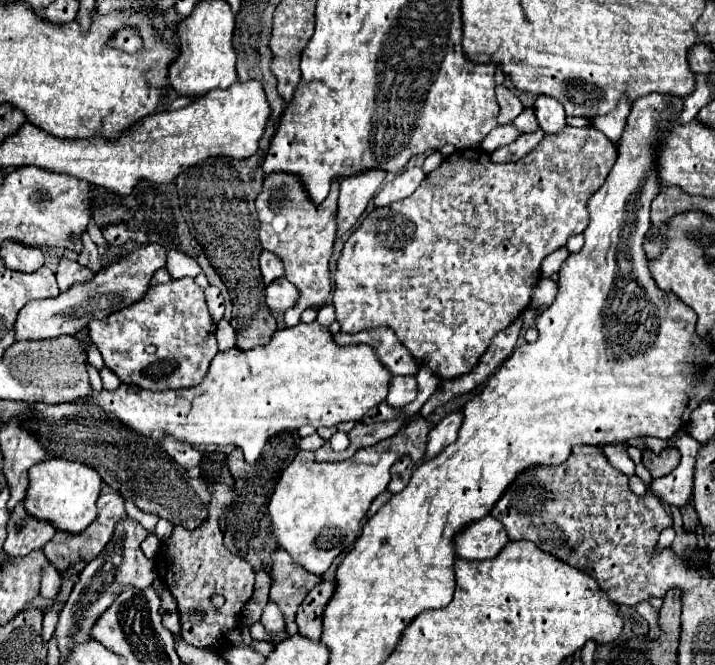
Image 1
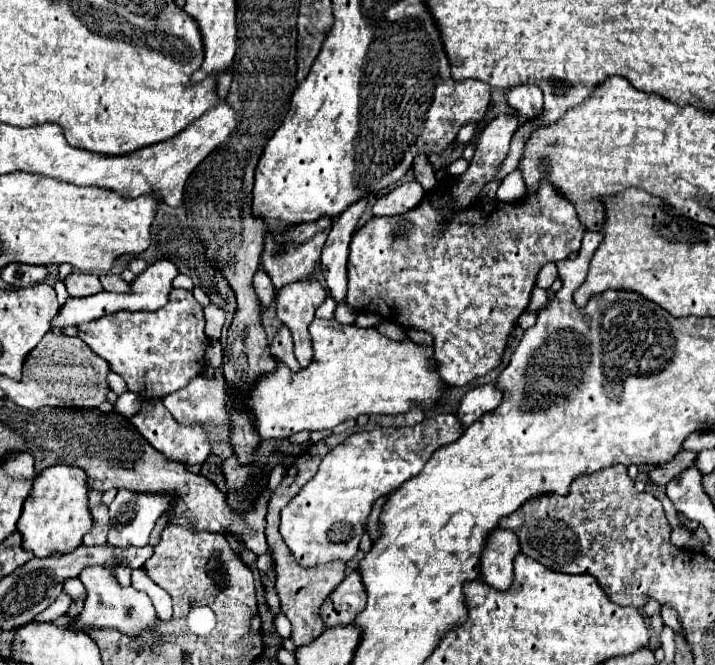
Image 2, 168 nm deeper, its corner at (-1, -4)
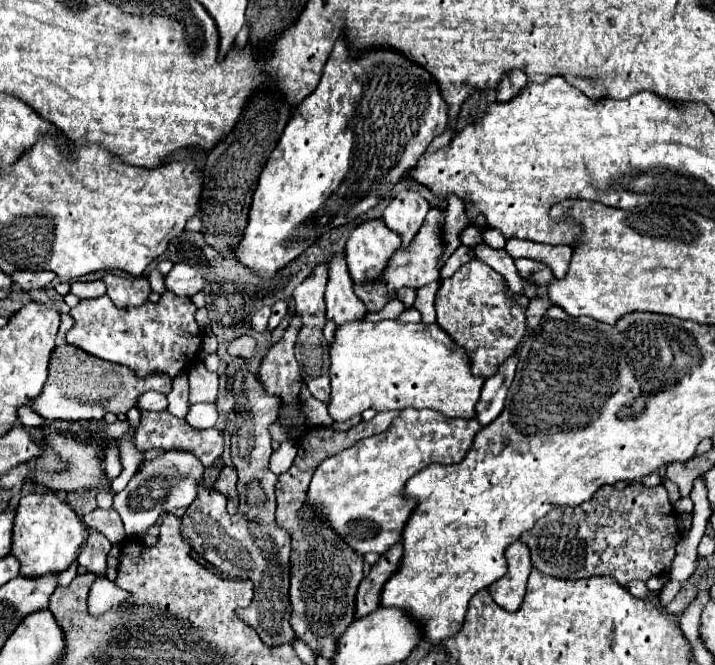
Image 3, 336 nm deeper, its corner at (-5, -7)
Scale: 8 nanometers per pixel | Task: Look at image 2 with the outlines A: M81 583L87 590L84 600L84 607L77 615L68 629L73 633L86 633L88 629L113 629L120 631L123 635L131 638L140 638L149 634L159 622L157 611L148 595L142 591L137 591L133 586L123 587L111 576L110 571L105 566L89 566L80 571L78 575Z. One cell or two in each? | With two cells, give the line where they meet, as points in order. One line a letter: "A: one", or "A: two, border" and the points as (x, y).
A: one

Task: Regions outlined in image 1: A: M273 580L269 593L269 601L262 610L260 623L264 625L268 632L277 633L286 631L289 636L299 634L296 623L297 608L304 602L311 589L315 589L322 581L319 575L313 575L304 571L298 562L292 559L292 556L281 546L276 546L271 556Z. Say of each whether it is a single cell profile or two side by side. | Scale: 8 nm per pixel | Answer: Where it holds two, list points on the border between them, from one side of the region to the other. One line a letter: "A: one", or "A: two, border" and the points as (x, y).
A: two, border (269, 600), (281, 611), (285, 630)

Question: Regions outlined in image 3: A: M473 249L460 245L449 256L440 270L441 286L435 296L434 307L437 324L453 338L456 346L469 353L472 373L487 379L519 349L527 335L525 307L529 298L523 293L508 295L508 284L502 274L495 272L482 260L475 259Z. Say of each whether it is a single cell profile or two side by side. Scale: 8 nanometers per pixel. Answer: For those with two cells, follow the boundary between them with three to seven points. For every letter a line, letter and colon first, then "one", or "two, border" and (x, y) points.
A: two, border (474, 259), (463, 264), (441, 283)

